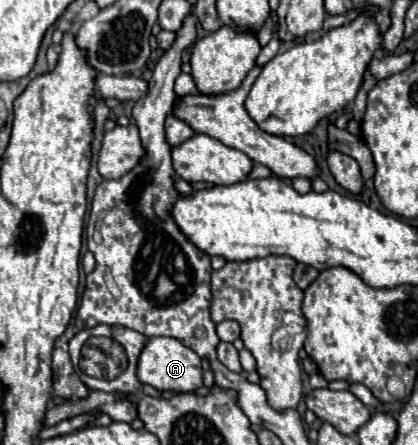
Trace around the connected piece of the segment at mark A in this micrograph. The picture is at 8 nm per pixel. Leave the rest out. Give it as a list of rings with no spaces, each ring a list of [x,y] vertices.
[[[152,336],[144,344],[138,366],[136,366],[136,376],[142,384],[150,384],[156,390],[178,390],[178,392],[192,392],[202,386],[202,360],[186,348],[180,340],[168,338],[168,336]]]

